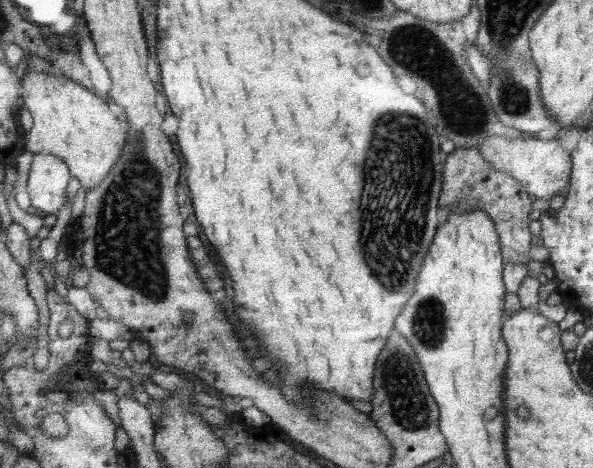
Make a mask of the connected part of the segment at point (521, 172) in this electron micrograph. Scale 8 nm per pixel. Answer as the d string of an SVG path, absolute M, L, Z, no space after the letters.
M493 136L486 140L477 149L484 159L507 175L511 175L525 191L539 200L549 200L554 194L562 194L567 190L570 179L570 154L564 151L559 142L553 138L543 142L535 138L501 138Z

